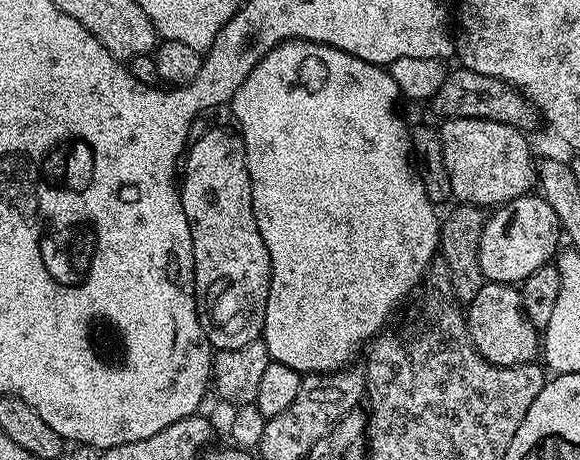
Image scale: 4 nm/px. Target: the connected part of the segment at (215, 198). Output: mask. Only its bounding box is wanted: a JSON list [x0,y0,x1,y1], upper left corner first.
[181,129,271,350]

